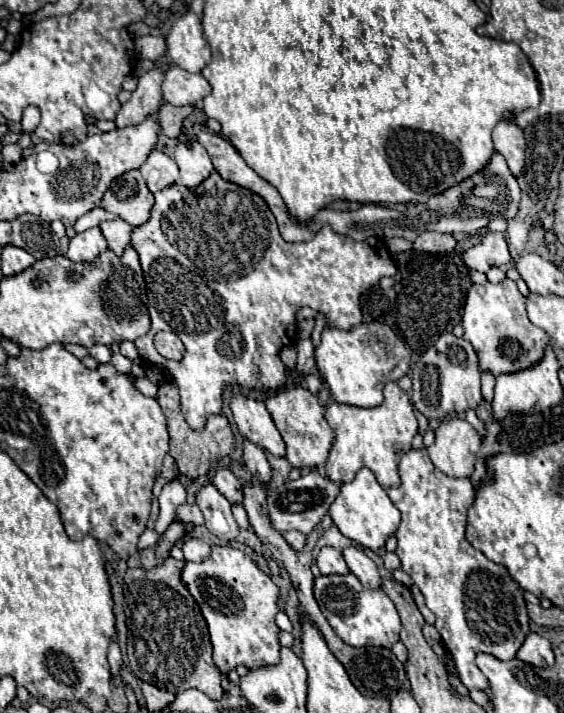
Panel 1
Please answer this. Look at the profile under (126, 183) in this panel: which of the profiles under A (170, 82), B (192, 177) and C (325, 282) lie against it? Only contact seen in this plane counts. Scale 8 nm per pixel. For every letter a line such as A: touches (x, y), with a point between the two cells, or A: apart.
A: apart
B: apart
C: touches (149, 213)

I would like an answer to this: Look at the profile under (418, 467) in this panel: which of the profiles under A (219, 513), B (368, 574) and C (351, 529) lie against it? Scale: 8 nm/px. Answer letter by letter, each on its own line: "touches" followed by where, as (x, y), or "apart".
A: apart
B: apart
C: touches (396, 507)

